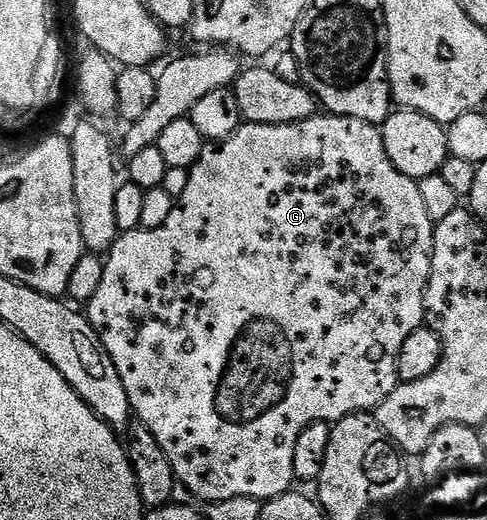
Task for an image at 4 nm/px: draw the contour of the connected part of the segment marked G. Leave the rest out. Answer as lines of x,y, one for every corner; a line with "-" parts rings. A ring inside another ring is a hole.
316,115
304,121
285,123
284,125
244,123
229,139
208,144
197,159
195,166
188,172
185,195
181,195
176,200
169,219
165,219
165,223
161,223
161,227
156,229
138,228
128,233
120,233
119,238
113,243
111,252
106,254
103,262
101,287
97,287
97,295
93,295
93,299
86,302
85,312
93,331
97,331
109,359
113,359
113,367
117,367
117,375
121,375
125,395
129,395
132,414
142,425
149,427
149,431
153,431
153,439
157,439
157,443
161,443
161,451
165,451
165,455
173,467
176,482
185,486
192,498
199,500
200,497
203,503
214,503
238,497
251,497
255,501
266,503
274,497
280,497
282,493
292,492
293,486
296,484
293,471
293,447
297,447
297,435
301,435
301,431
305,431
305,427
318,421
334,423
354,413
374,411
401,384
397,375
397,355
401,353
401,343
405,343
405,339
409,339
409,335
413,335
413,331
420,329
425,321
423,308
425,307
425,291
431,274
431,252
433,251
435,227
436,222
429,219
429,210
426,209
425,202
421,199
419,182
413,180
409,175
401,175
401,171
397,171
397,167
393,167
393,163
389,159
389,151
385,151
380,126
370,125
361,119
352,117

